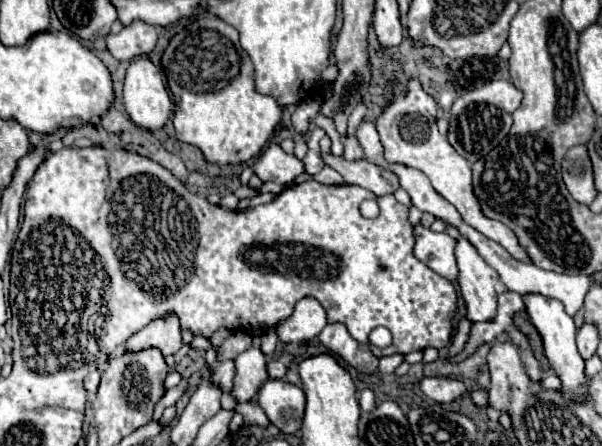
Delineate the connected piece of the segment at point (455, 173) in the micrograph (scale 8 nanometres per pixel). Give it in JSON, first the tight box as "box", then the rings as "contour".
{"box":[376,80,530,262],"contour":[[[410,80],[408,92],[404,96],[398,96],[376,118],[376,128],[380,134],[380,142],[384,146],[384,160],[390,164],[402,164],[402,166],[422,170],[428,176],[428,180],[432,182],[434,190],[440,196],[444,196],[460,212],[464,222],[468,222],[472,228],[476,228],[490,240],[502,244],[514,258],[518,258],[522,262],[530,262],[530,258],[524,254],[524,250],[520,250],[520,244],[516,242],[516,234],[512,234],[512,230],[508,230],[508,226],[504,226],[502,222],[484,218],[484,214],[480,214],[480,204],[476,202],[476,196],[472,192],[470,164],[460,154],[456,154],[456,150],[450,146],[450,142],[438,132],[436,110],[438,110],[438,106],[434,102],[434,98],[422,90],[418,80]]]}

